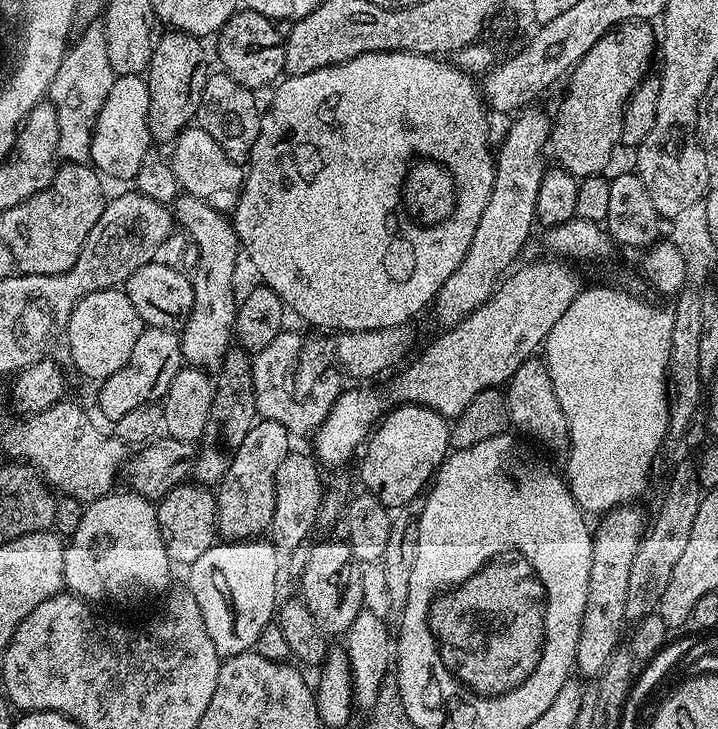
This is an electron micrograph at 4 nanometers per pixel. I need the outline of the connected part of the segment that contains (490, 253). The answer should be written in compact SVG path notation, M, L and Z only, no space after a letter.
M540 106L522 108L511 120L512 125L500 148L498 144L498 151L494 156L496 177L486 210L482 210L482 218L478 218L478 230L474 230L466 258L462 258L458 270L454 270L450 278L446 278L434 301L436 320L444 330L465 320L474 310L478 310L478 306L492 297L505 273L521 259L520 251L536 224L534 202L538 202L538 186L546 167L544 152L546 156L554 120Z

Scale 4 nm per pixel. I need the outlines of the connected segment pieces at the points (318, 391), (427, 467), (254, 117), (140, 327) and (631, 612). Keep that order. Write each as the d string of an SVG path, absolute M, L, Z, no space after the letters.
M281 330L266 346L252 356L252 385L257 413L278 422L289 437L311 437L330 414L342 391L342 373L324 352L304 352L304 340L296 332Z
M406 403L396 406L391 412L392 409L373 427L359 457L363 491L378 498L387 509L402 507L421 495L450 454L449 421L442 414L421 404Z
M227 74L209 75L196 107L195 123L218 142L233 163L243 165L260 133L262 108L256 105L257 93L234 82Z
M119 287L88 293L76 302L68 318L68 356L86 379L103 382L126 366L145 327L144 320L138 318L138 310L130 306L130 298Z
M692 459L678 463L666 488L664 498L658 508L658 514L639 544L634 556L633 565L630 566L629 585L626 594L625 619L640 622L649 614L659 609L661 596L670 582L670 575L674 572L674 565L682 558L686 550L689 530L693 526L694 515L698 512L702 489L697 478L697 463Z

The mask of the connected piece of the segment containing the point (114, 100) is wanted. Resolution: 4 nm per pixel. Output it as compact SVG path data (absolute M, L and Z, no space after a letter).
M117 75L112 84L110 94L104 99L104 105L96 113L96 119L90 128L91 167L105 177L113 176L116 180L131 181L138 174L138 166L150 154L148 147L153 147L154 141L148 129L148 110L150 96L148 82L143 75Z

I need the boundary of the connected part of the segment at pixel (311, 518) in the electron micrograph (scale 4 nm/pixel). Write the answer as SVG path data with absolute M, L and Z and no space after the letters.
M292 450L278 466L274 482L274 516L270 518L266 536L280 554L294 551L311 534L312 527L317 527L320 519L326 483L320 477L322 470L317 461L309 453L308 456L304 452Z

